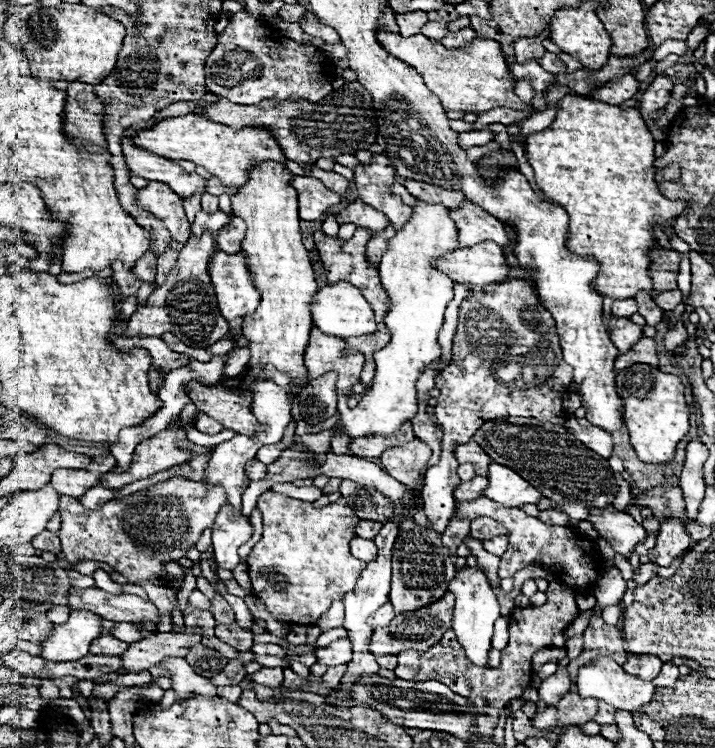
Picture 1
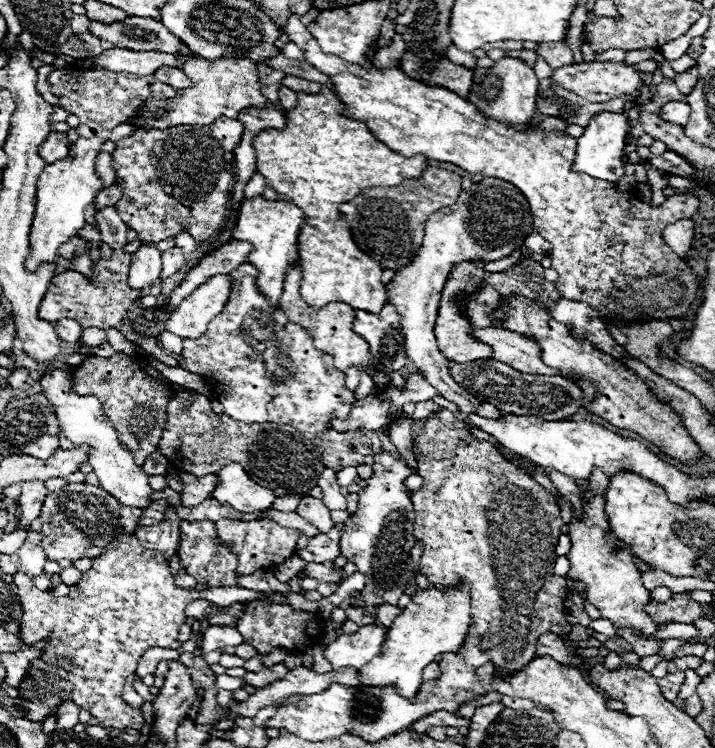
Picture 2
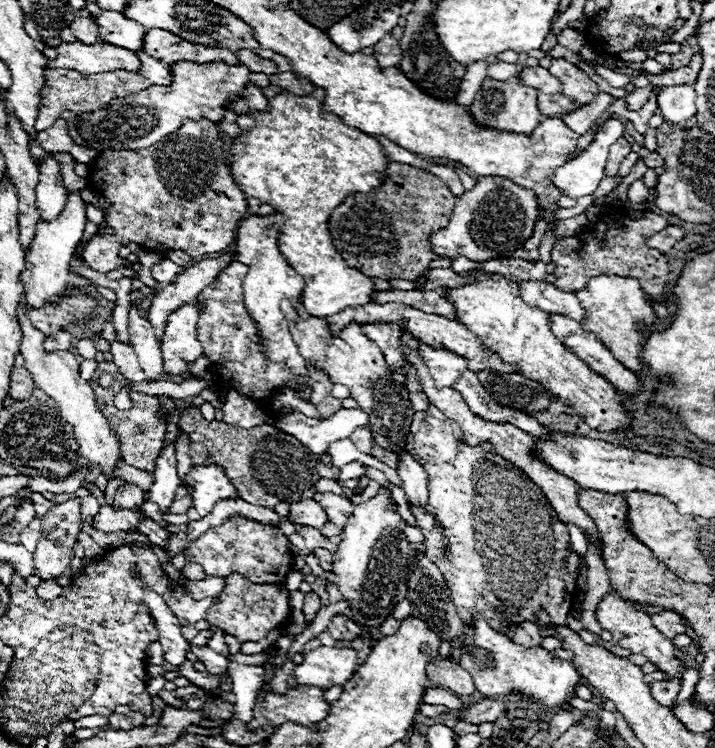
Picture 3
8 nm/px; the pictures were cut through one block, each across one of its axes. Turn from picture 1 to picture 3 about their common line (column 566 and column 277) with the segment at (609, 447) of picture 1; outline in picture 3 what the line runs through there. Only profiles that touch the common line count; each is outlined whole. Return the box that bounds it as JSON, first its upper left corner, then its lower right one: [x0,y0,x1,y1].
[274,408,370,454]

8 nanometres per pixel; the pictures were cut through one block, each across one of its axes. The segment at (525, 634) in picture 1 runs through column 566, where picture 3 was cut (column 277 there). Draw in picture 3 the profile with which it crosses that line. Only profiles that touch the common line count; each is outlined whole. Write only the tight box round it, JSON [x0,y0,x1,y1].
[204,572,290,644]

